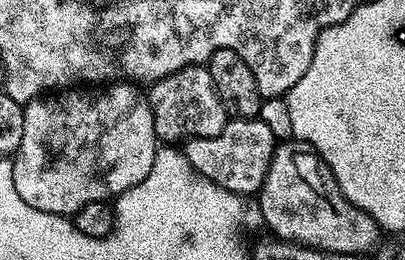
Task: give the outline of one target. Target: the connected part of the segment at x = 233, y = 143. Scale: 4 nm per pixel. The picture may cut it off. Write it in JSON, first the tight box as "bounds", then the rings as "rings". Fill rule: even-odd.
{"bounds":[183,118,277,198],"rings":[[[259,118],[242,120],[229,119],[228,124],[214,138],[198,138],[193,136],[183,145],[183,156],[188,159],[193,172],[199,174],[211,184],[235,192],[241,198],[259,193],[266,178],[266,170],[272,161],[277,146],[277,138],[270,134],[266,122]]]}

